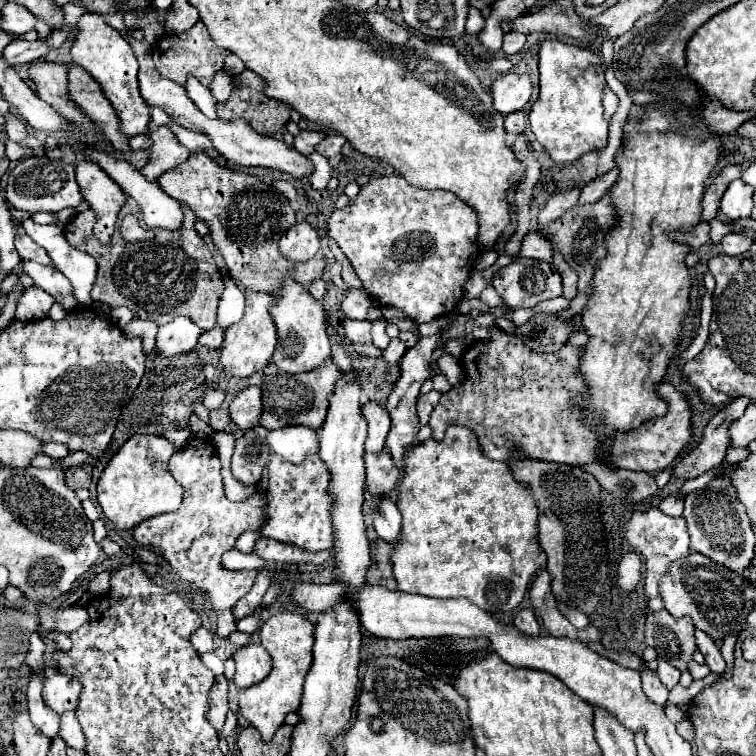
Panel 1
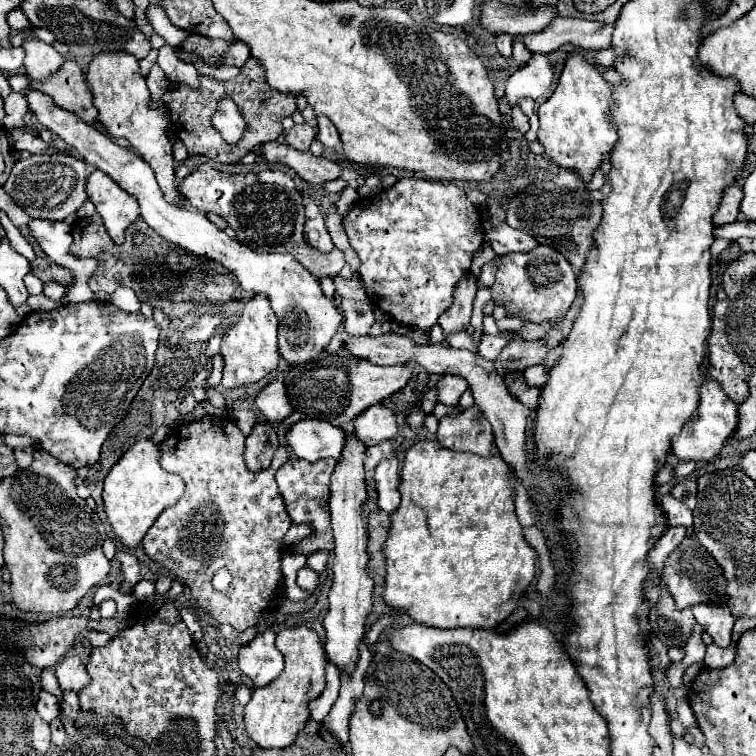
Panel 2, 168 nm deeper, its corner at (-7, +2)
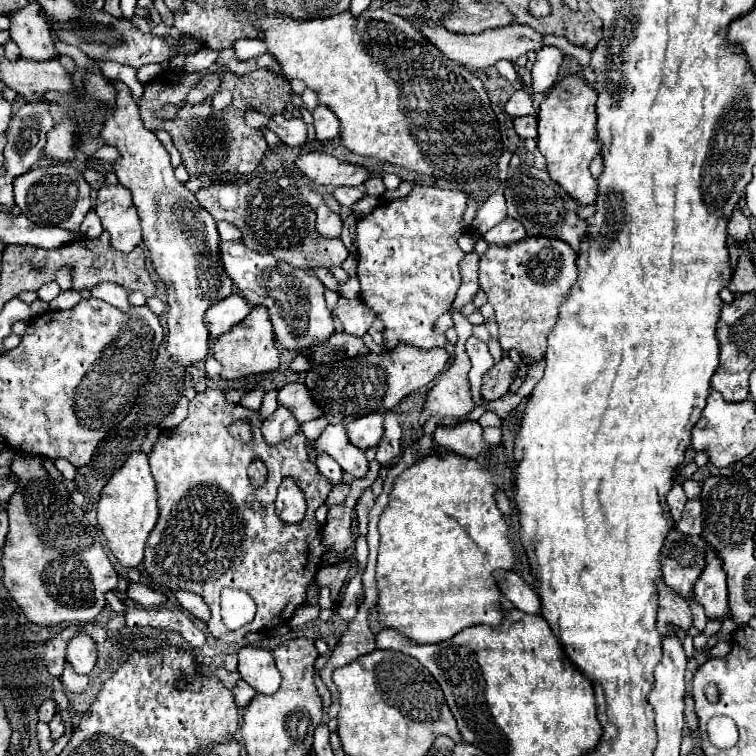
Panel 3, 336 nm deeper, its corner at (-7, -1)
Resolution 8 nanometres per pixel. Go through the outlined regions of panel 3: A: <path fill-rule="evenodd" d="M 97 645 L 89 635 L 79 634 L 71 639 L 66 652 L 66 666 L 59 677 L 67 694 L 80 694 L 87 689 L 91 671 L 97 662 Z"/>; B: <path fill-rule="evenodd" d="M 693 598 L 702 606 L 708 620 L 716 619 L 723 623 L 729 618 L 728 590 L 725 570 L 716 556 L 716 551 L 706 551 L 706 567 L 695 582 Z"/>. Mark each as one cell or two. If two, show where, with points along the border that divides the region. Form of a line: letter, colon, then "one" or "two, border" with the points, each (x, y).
A: two, border (67, 665), (76, 673), (89, 676)
B: one

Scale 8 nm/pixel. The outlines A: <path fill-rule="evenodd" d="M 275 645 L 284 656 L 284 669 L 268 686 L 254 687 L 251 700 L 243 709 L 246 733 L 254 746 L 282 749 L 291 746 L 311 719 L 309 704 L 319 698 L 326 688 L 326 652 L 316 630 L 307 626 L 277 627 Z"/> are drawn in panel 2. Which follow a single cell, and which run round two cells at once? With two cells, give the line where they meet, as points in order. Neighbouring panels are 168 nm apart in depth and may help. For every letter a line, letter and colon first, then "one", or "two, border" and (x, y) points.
A: one

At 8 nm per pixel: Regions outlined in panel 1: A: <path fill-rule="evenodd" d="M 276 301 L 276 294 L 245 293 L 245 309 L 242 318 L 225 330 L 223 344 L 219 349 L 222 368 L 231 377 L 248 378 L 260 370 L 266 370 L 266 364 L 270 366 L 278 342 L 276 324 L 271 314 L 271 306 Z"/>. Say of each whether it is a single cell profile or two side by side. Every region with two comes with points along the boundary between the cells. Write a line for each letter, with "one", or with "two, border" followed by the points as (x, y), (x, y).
A: one

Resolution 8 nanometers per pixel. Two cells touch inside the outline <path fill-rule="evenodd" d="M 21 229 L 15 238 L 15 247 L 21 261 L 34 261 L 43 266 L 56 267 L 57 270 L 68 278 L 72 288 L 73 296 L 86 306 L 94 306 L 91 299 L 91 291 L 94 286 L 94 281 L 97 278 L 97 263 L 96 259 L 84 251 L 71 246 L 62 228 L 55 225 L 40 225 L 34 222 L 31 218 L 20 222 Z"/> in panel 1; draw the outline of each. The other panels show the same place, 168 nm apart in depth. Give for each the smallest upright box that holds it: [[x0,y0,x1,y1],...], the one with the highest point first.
[[20,218,97,306],[15,228,53,267]]

